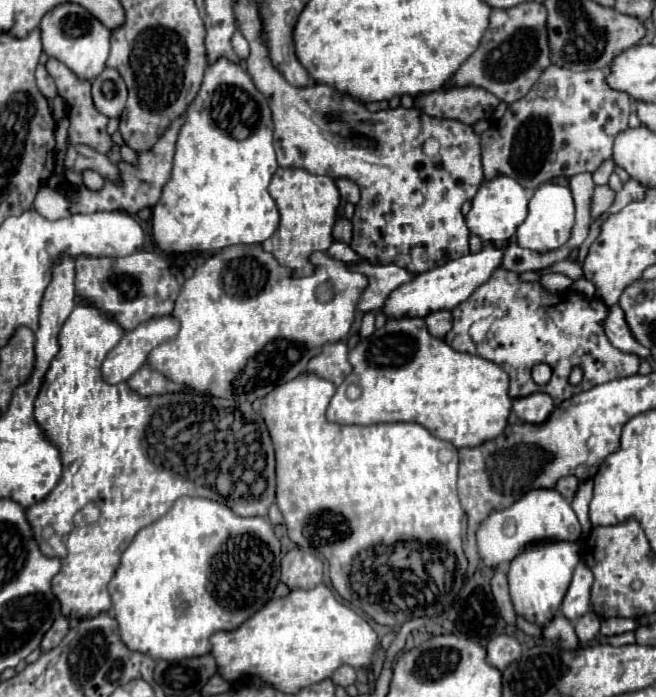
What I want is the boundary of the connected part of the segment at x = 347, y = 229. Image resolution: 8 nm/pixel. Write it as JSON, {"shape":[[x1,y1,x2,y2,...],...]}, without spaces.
{"shape":[[337,217,335,229,333,229,333,237,335,237,335,241,349,243,351,241,351,221,347,221,345,217]]}

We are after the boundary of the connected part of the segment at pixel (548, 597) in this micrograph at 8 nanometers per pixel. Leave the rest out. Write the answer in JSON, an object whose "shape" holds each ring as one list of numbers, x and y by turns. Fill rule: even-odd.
{"shape":[[537,541,529,543,511,563,509,563,509,593,517,615,525,617,539,627,547,625,551,617,559,611,565,591,571,583,575,565,579,563,579,545,571,541]]}

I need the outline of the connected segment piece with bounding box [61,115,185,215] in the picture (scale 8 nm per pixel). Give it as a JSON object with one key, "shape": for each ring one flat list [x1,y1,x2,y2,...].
{"shape":[[177,117,169,129,163,133,163,137,147,151,139,155,139,165,133,167,125,161,119,163,119,171,121,171,121,185,111,185,111,181,105,181,105,187,101,191,89,191,85,185,81,187,69,187,69,189,61,189,71,201,71,213,95,213,95,211,115,211,115,209,123,209,125,213,135,215,139,209,143,207,153,207,159,197,161,191,165,187,165,183,171,177,171,169,173,169,173,155,175,155,175,143,177,143,177,135,181,131,185,123,185,117]]}

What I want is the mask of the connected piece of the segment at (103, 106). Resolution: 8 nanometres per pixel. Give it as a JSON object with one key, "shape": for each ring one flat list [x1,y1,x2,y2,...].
{"shape":[[103,69,93,81,93,103,107,117,119,117,125,109,127,87,117,69]]}

